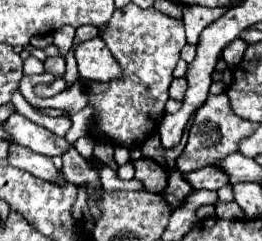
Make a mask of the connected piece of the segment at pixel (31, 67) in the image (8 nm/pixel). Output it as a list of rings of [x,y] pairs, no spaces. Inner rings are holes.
[[[29,56],[23,62],[24,75],[35,75],[45,72],[44,64],[34,56]]]

